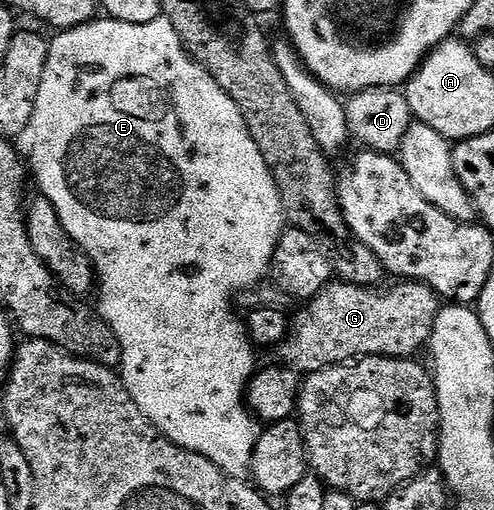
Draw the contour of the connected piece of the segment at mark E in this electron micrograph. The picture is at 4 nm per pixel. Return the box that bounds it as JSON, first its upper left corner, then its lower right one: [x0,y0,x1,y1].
[17,17,285,479]

